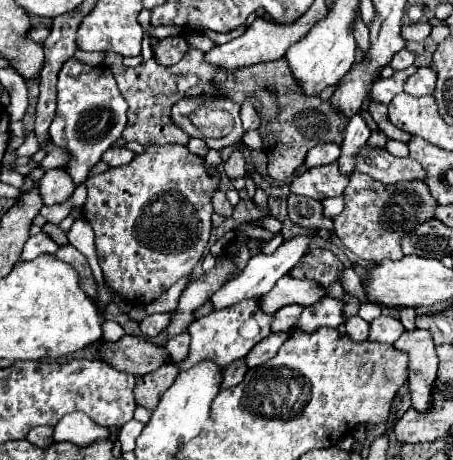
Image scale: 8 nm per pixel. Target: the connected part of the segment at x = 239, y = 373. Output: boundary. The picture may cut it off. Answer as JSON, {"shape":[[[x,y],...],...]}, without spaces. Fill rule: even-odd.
{"shape":[[[240,359],[240,363],[232,363],[232,367],[226,367],[222,371],[222,389],[228,389],[228,387],[234,387],[242,381],[246,369],[244,369],[244,359]]]}

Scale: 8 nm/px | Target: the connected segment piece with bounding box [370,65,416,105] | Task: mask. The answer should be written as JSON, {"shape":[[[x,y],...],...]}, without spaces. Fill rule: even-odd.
{"shape":[[[408,67],[408,69],[402,69],[402,71],[396,71],[390,79],[380,79],[372,85],[372,91],[370,91],[370,101],[376,101],[376,103],[384,103],[388,105],[392,101],[394,95],[402,93],[402,87],[404,87],[404,81],[416,71],[416,67]]]}

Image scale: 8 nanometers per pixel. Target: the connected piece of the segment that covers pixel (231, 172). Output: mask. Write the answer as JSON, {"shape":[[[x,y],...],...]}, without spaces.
{"shape":[[[234,149],[232,155],[230,155],[230,159],[224,163],[224,171],[226,171],[226,175],[230,179],[238,179],[238,177],[244,177],[244,173],[246,173],[244,165],[246,165],[244,153],[240,149]]]}

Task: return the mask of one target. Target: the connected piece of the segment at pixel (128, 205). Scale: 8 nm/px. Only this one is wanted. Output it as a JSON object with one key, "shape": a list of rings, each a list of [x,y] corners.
{"shape":[[[164,145],[164,147],[148,147],[146,153],[142,155],[136,155],[132,163],[128,165],[122,165],[122,167],[110,167],[108,171],[100,173],[100,175],[94,175],[88,179],[86,183],[86,189],[88,189],[88,197],[86,197],[86,203],[82,207],[82,217],[92,225],[94,233],[96,233],[96,251],[98,251],[98,261],[100,261],[100,269],[104,273],[104,281],[110,289],[114,289],[118,295],[122,295],[124,299],[128,299],[132,305],[148,305],[152,303],[154,299],[158,299],[168,287],[172,287],[178,279],[186,277],[192,273],[194,265],[202,259],[204,255],[204,249],[208,245],[208,239],[210,239],[210,229],[212,229],[212,197],[214,193],[218,191],[220,187],[220,177],[218,175],[208,175],[206,173],[206,167],[204,167],[204,159],[190,153],[186,147],[180,147],[180,145]]]}

